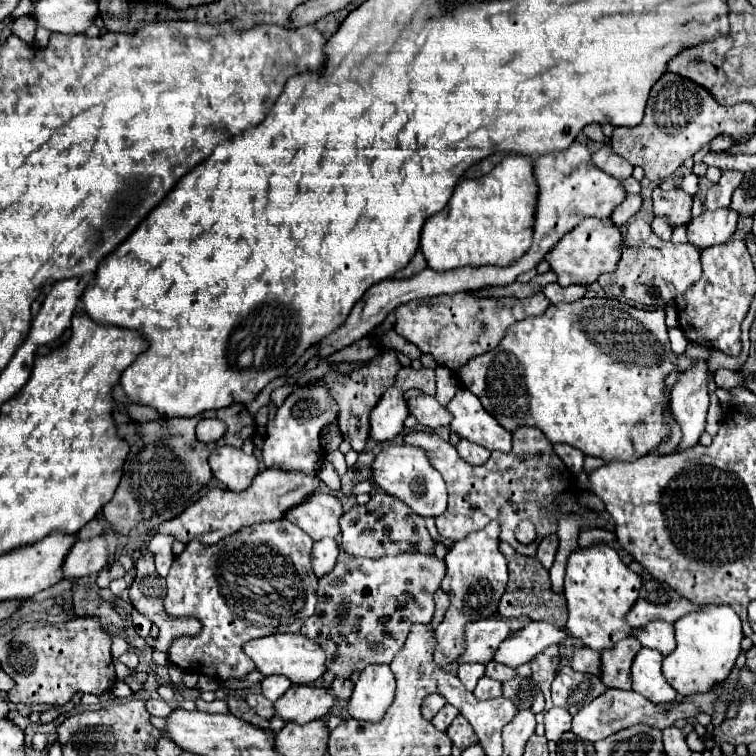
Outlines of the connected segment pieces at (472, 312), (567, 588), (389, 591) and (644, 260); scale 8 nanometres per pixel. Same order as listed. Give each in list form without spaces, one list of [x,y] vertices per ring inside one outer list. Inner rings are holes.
[[[462,291],[454,295],[412,299],[394,309],[394,331],[402,335],[406,341],[414,343],[422,353],[434,355],[438,365],[444,365],[454,371],[458,369],[458,365],[464,365],[470,357],[494,349],[512,323],[522,321],[530,315],[540,315],[548,305],[550,301],[542,293],[536,293],[528,299],[484,299],[476,297],[470,291]]]
[[[596,543],[590,547],[574,549],[568,557],[564,577],[564,595],[568,601],[566,629],[574,637],[582,639],[582,643],[590,649],[608,649],[610,645],[632,633],[632,629],[624,621],[624,615],[638,599],[640,587],[642,577],[630,571],[612,547]]]
[[[400,553],[382,559],[362,559],[342,555],[334,569],[320,577],[316,613],[304,621],[300,633],[316,641],[326,653],[326,669],[336,677],[348,679],[354,671],[362,671],[366,663],[390,663],[402,649],[412,625],[430,625],[434,615],[432,595],[438,591],[446,573],[444,561],[434,555]]]
[[[634,219],[628,225],[622,245],[622,257],[618,261],[616,271],[600,275],[598,283],[608,295],[626,301],[632,307],[664,309],[666,301],[672,301],[674,297],[682,295],[700,277],[702,265],[698,247],[694,247],[692,243],[676,245],[672,241],[664,241],[658,235],[654,235],[650,223],[646,223],[644,219]]]

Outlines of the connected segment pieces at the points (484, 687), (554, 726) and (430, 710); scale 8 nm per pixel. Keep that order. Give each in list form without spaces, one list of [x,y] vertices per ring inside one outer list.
[[[482,677],[474,689],[474,695],[476,699],[494,699],[494,697],[500,697],[502,695],[502,683],[490,679],[490,677]]]
[[[552,707],[544,715],[544,725],[546,725],[546,739],[548,741],[558,741],[564,731],[570,729],[572,715],[562,709],[562,707]]]
[[[428,695],[422,703],[422,715],[424,719],[432,721],[432,717],[446,705],[446,699],[442,695]]]

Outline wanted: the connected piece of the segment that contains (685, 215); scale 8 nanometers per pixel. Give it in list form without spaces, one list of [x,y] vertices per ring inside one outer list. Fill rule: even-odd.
[[[656,187],[652,201],[654,201],[654,213],[656,215],[668,215],[668,219],[674,227],[690,221],[692,195],[688,195],[686,191],[682,191],[682,189],[662,191]]]

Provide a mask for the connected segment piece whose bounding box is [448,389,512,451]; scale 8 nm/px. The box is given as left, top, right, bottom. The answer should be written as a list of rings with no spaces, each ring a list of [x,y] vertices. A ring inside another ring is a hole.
[[[460,389],[452,397],[452,401],[448,403],[448,411],[454,415],[450,431],[456,433],[460,439],[478,443],[490,451],[512,449],[510,433],[482,409],[478,397],[474,397],[468,389]]]

